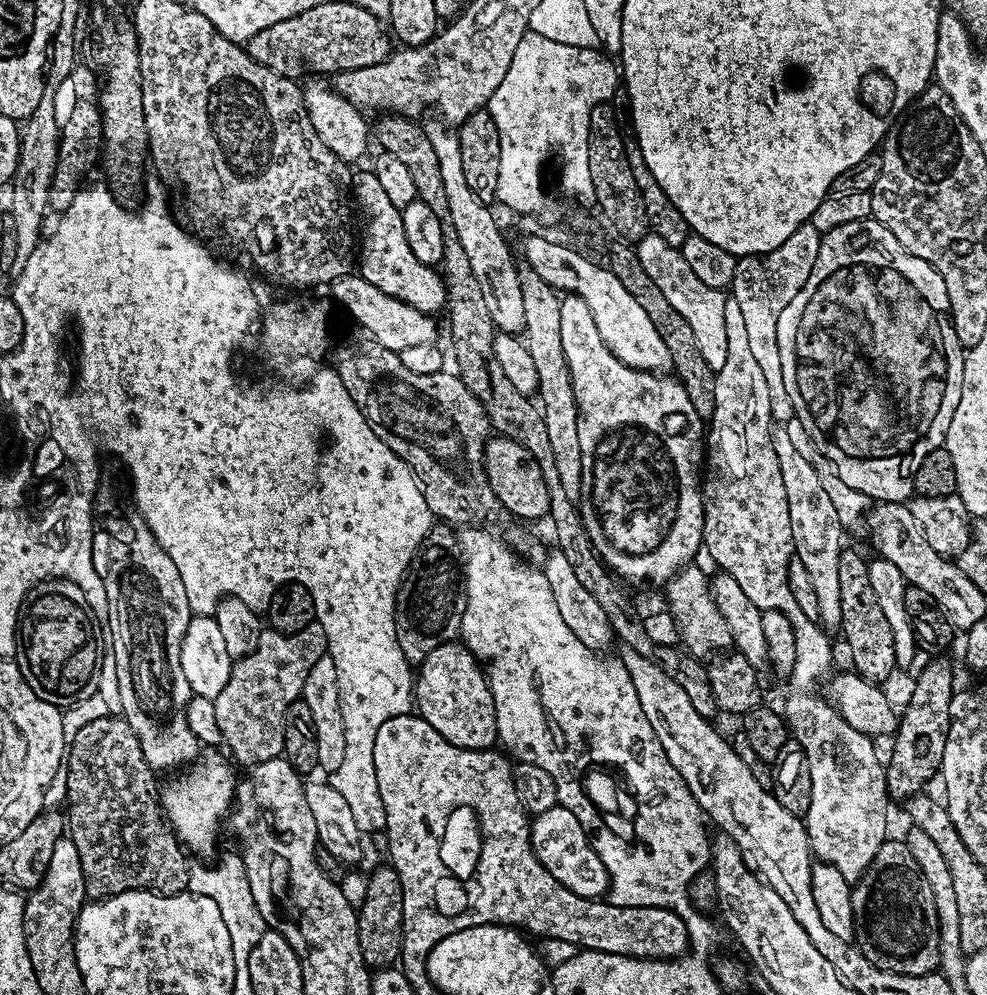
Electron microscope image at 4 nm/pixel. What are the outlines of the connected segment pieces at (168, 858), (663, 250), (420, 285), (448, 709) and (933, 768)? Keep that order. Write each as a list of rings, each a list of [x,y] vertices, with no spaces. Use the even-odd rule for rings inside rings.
[[[116,714],[99,715],[86,721],[73,736],[71,733],[66,748],[69,804],[66,832],[74,846],[78,846],[78,858],[82,858],[84,895],[95,902],[123,892],[159,892],[161,896],[187,892],[192,873],[190,856],[162,811],[158,784],[156,788],[157,773],[146,762],[142,746],[128,721]]]
[[[646,235],[634,244],[638,254],[638,262],[642,262],[642,270],[650,274],[650,282],[666,294],[666,302],[686,318],[694,339],[698,342],[698,350],[702,358],[706,358],[706,366],[716,373],[722,370],[722,365],[726,362],[726,304],[725,293],[714,286],[706,286],[706,282],[701,282],[690,270],[690,265],[686,263],[686,258],[680,253],[678,248],[670,246],[670,242],[662,242],[662,238],[654,235]]]
[[[353,171],[350,184],[354,189],[354,204],[364,215],[364,245],[358,248],[358,272],[366,282],[382,290],[383,294],[398,299],[420,312],[436,314],[446,304],[444,281],[441,273],[431,264],[418,262],[410,254],[410,242],[406,242],[406,230],[402,230],[402,210],[390,202],[382,191],[375,171]]]
[[[449,642],[426,654],[414,676],[414,704],[418,709],[418,715],[426,722],[430,722],[430,726],[434,726],[434,730],[438,730],[438,734],[442,734],[442,738],[446,738],[454,746],[488,750],[497,743],[494,698],[488,689],[485,669],[481,661],[477,660],[463,643]]]
[[[929,659],[928,665],[915,675],[916,685],[912,688],[912,693],[908,696],[908,705],[898,720],[898,727],[894,733],[896,741],[892,744],[892,757],[887,757],[884,777],[888,787],[888,795],[893,801],[901,800],[907,802],[913,796],[919,796],[925,791],[924,788],[932,779],[937,779],[942,762],[942,754],[946,754],[946,738],[948,737],[948,727],[952,719],[950,718],[950,702],[954,695],[952,688],[952,664],[948,660]]]

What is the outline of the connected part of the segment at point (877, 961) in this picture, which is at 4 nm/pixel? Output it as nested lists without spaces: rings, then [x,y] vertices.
[[[889,838],[874,854],[874,862],[851,885],[853,918],[855,920],[855,947],[874,966],[903,976],[926,976],[940,967],[940,923],[934,906],[934,890],[922,874],[914,854],[910,854],[903,839]]]

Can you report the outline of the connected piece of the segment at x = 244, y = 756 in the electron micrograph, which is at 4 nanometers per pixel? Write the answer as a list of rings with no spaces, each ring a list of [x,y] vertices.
[[[313,622],[297,632],[261,631],[256,649],[233,663],[230,682],[222,686],[222,694],[212,705],[223,747],[228,747],[244,766],[270,762],[283,753],[286,710],[290,702],[301,699],[306,674],[327,650],[328,635],[319,622]]]

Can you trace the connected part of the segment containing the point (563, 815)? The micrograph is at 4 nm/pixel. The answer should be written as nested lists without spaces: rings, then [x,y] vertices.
[[[559,806],[546,810],[534,817],[530,827],[532,849],[538,862],[542,862],[542,866],[546,866],[546,870],[562,882],[562,886],[574,890],[574,894],[582,898],[600,898],[609,891],[606,866],[602,866],[602,858],[598,858],[586,830],[582,830],[582,822],[578,822],[570,810]]]

